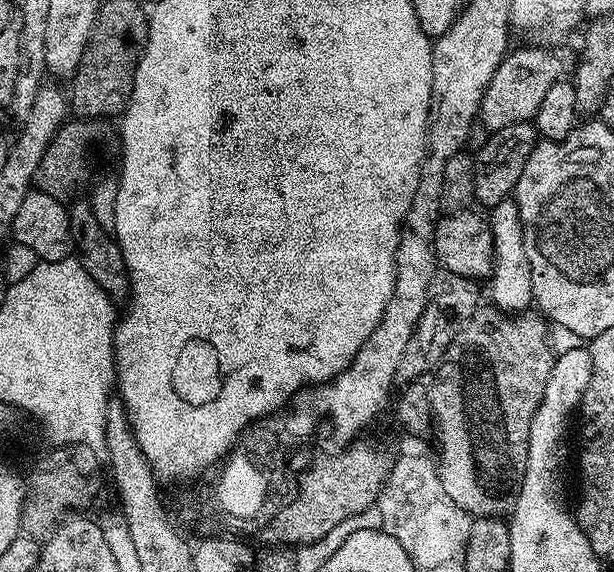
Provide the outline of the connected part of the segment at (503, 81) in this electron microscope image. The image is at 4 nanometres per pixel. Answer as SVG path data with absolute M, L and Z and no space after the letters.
M535 47L539 49L519 49L508 52L499 70L491 77L487 89L483 93L483 102L479 108L481 125L487 131L504 129L510 125L516 125L519 121L531 121L535 112L541 107L541 99L549 92L553 83L564 80L574 70L577 64L576 54L567 49L559 49L556 53L550 53L550 48Z

